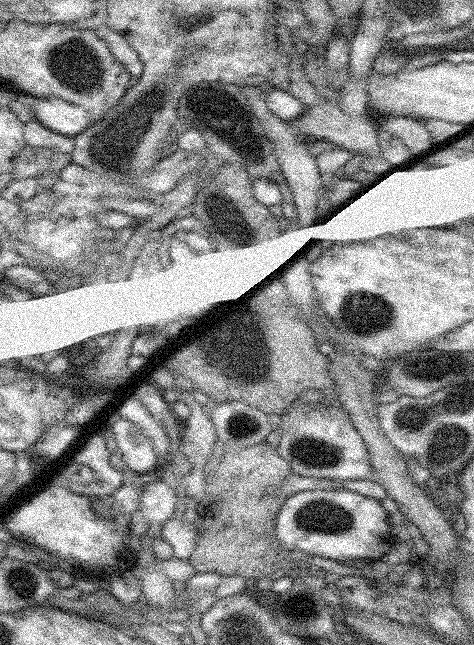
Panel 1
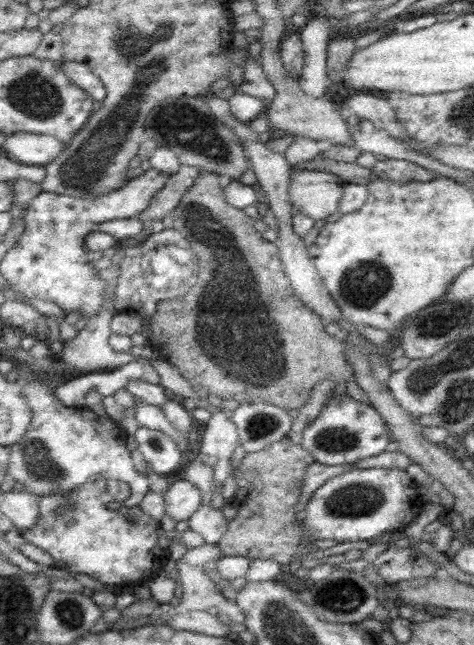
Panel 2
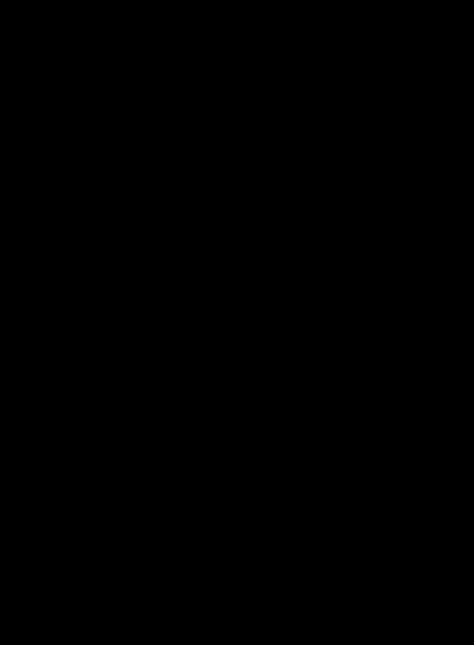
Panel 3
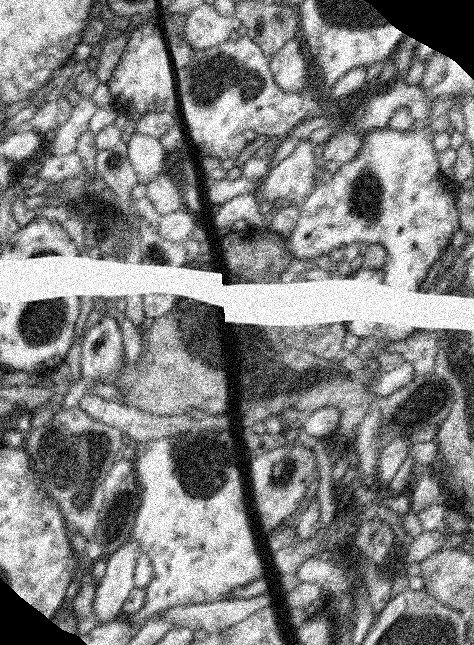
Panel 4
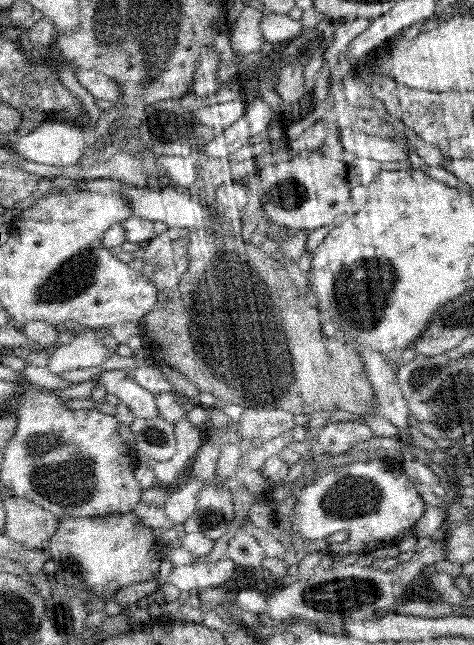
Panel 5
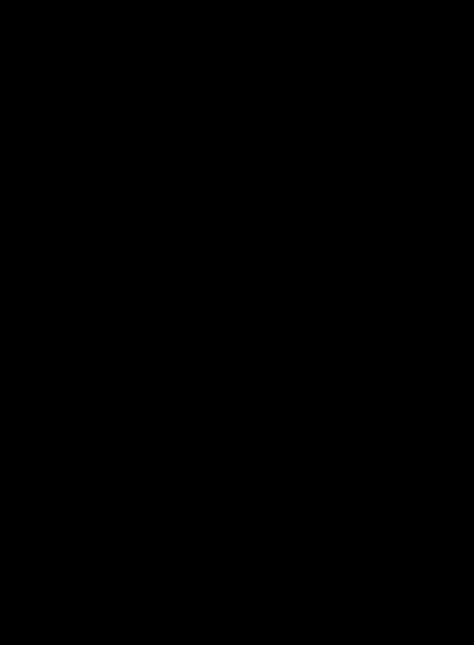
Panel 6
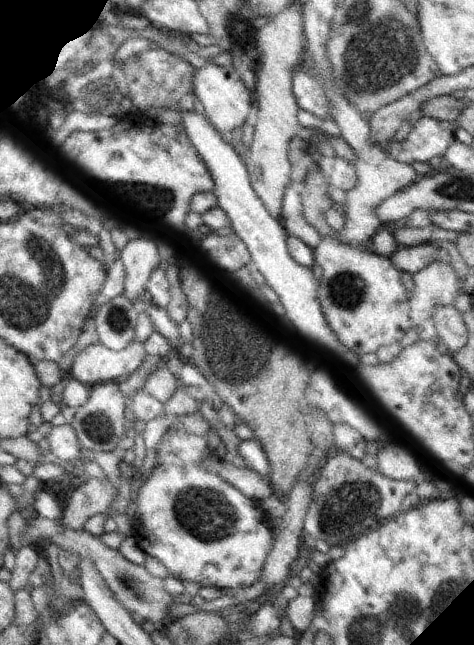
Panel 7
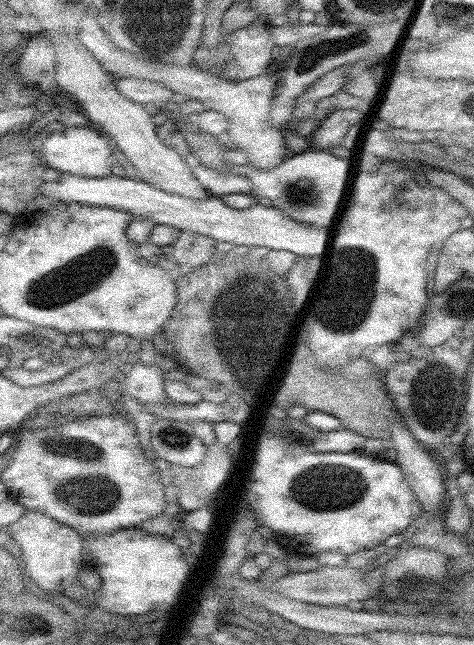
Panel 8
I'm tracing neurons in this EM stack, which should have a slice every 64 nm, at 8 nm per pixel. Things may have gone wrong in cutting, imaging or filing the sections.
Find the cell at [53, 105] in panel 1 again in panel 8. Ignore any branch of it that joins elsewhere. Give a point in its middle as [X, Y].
[79, 151]

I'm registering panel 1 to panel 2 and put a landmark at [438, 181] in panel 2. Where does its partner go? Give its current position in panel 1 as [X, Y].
[457, 230]

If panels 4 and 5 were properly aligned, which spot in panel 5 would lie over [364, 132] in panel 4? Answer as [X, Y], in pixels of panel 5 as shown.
[17, 323]

